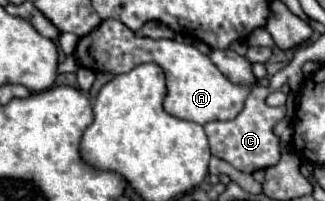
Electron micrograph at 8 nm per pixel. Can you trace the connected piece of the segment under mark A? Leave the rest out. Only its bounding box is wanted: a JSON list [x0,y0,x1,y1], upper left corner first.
[75,20,249,124]

